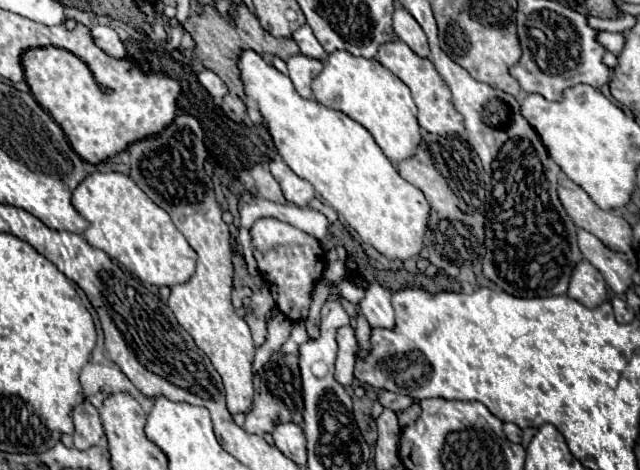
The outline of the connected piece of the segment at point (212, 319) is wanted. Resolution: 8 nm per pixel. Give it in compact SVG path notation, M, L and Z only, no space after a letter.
M177 115L171 125L167 125L159 135L147 137L143 141L137 141L129 147L131 153L131 179L139 185L143 193L149 195L161 209L169 213L175 227L185 235L187 243L197 251L197 271L185 285L171 287L171 297L167 301L167 307L177 317L179 325L193 337L195 345L211 359L215 371L221 375L225 393L227 393L227 409L231 415L235 413L247 413L253 405L253 357L255 357L255 345L251 339L251 331L247 323L235 313L235 307L231 303L233 293L233 263L231 263L231 235L229 227L221 219L221 209L215 201L213 181L203 171L203 163L207 159L207 151L203 145L203 129L191 115Z

